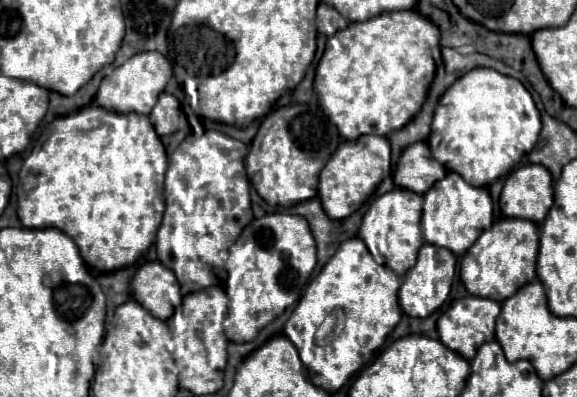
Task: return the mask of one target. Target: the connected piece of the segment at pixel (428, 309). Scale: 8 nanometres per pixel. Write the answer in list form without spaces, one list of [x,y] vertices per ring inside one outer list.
[[[423,244],[417,256],[417,264],[403,276],[403,284],[399,288],[401,310],[411,318],[427,318],[447,300],[451,292],[453,276],[455,276],[453,252],[433,244]]]

